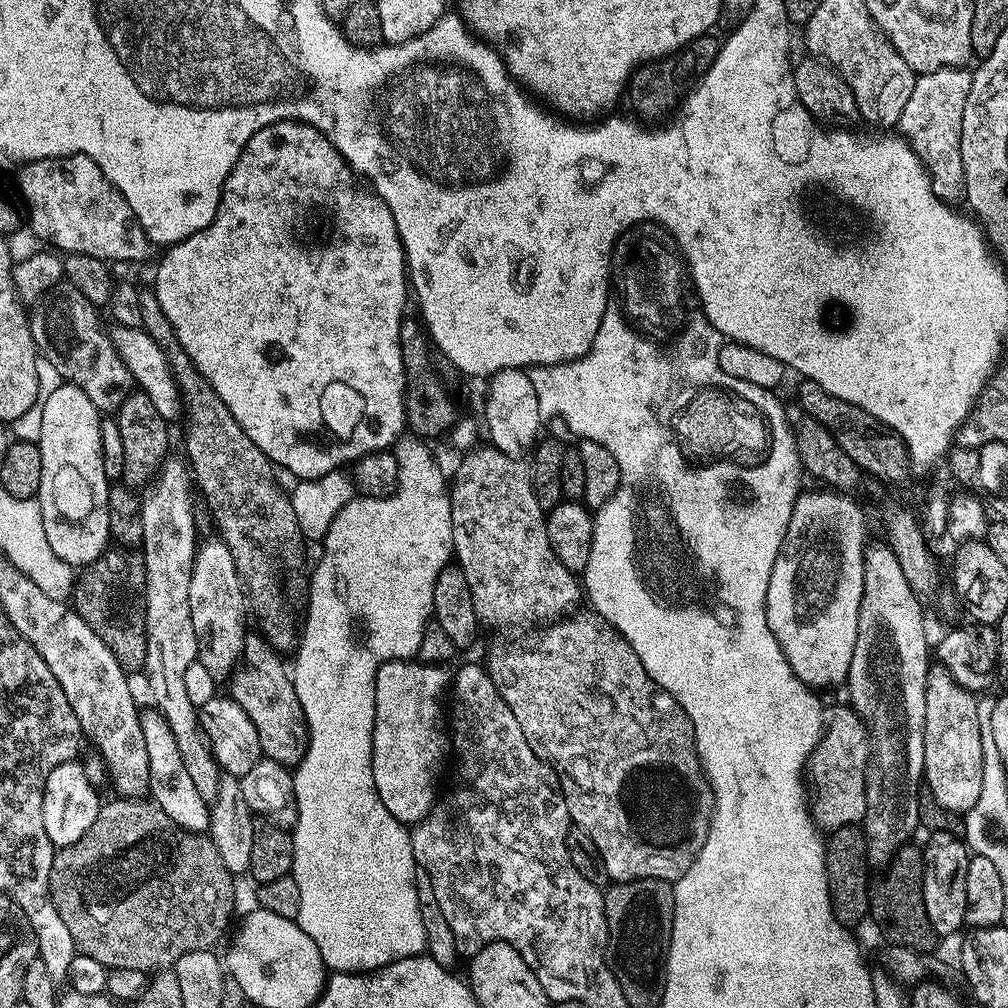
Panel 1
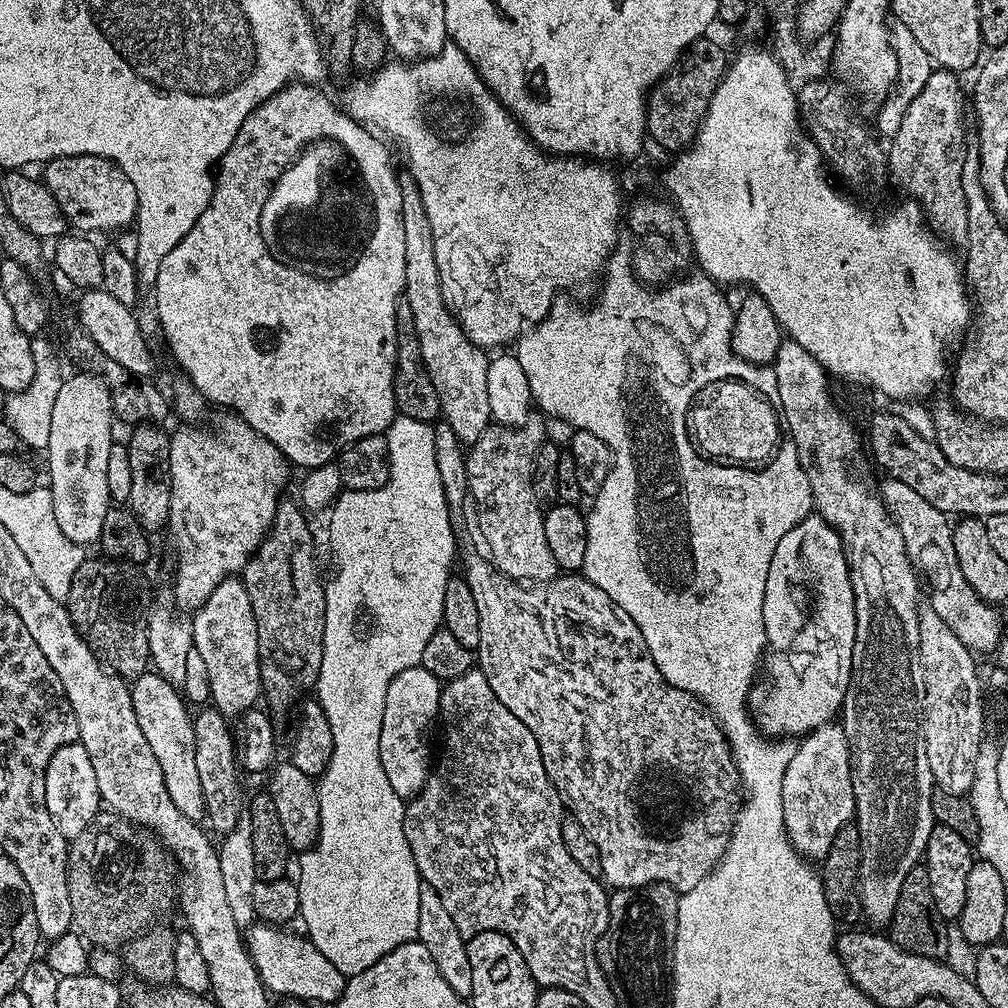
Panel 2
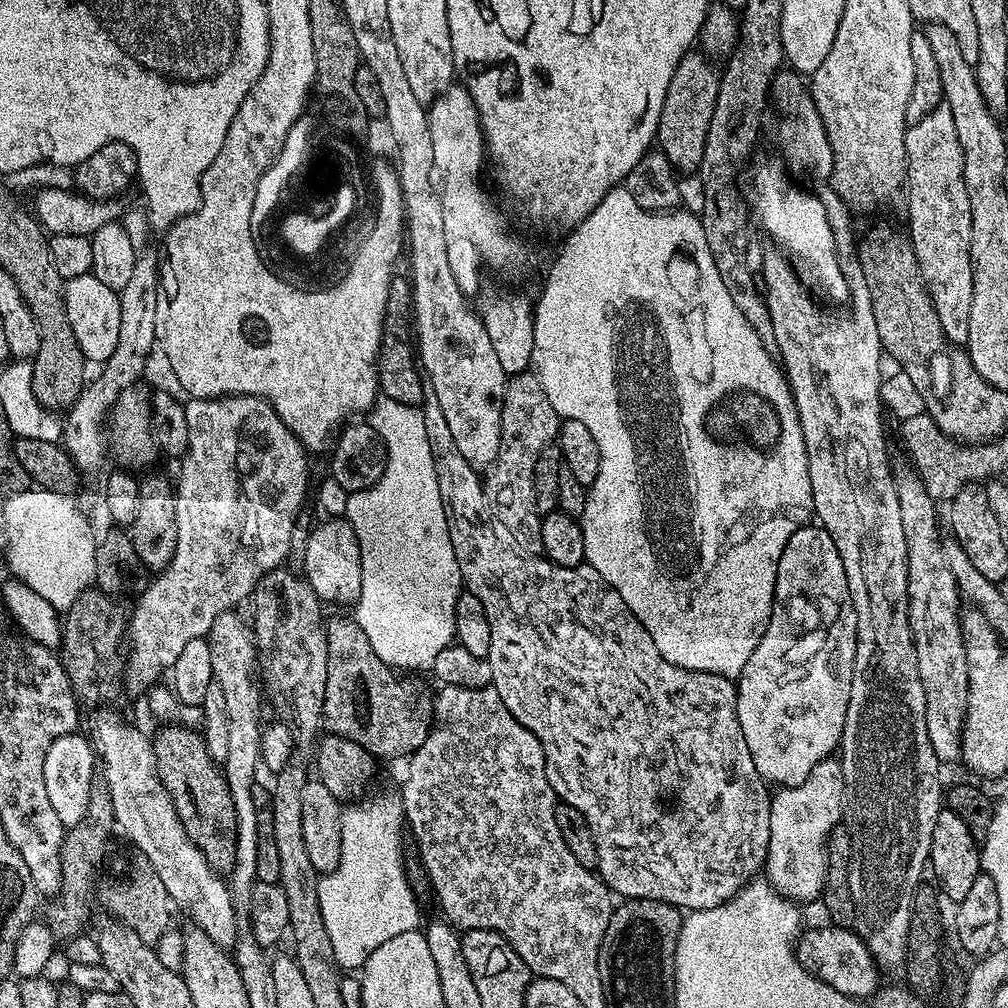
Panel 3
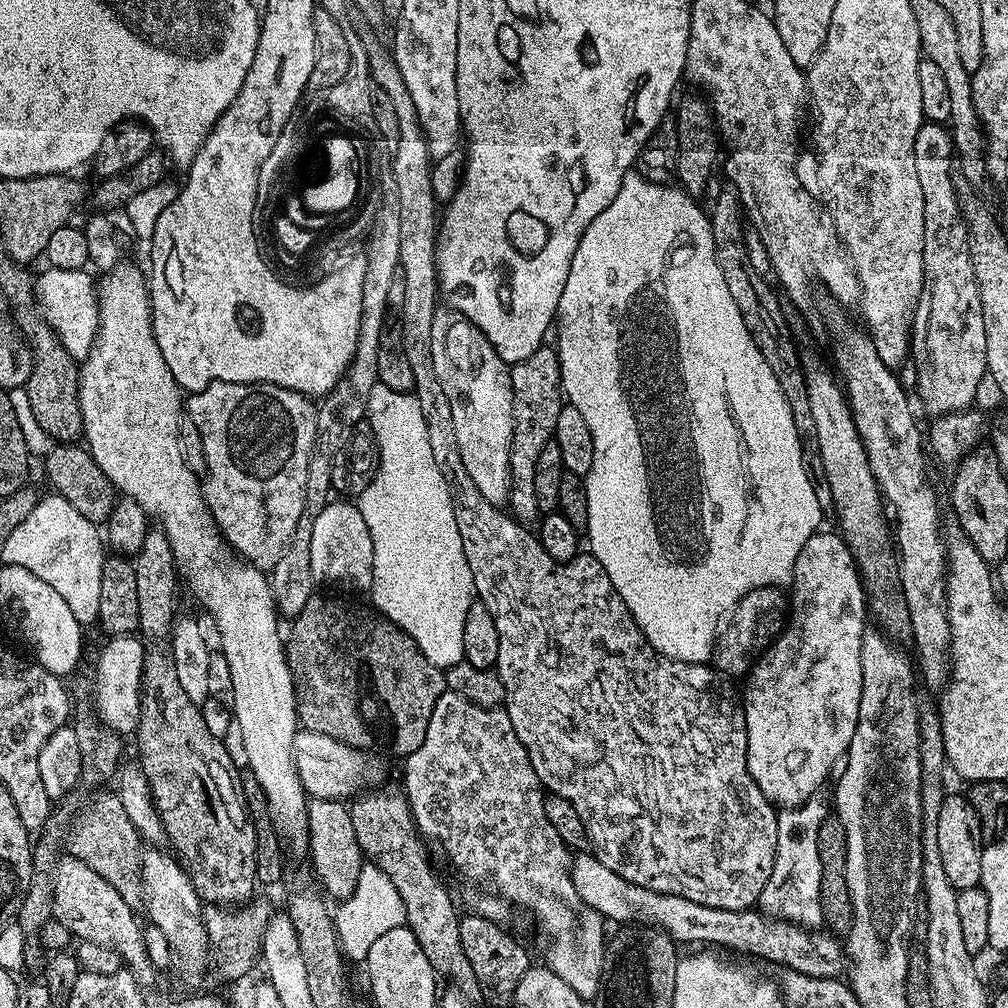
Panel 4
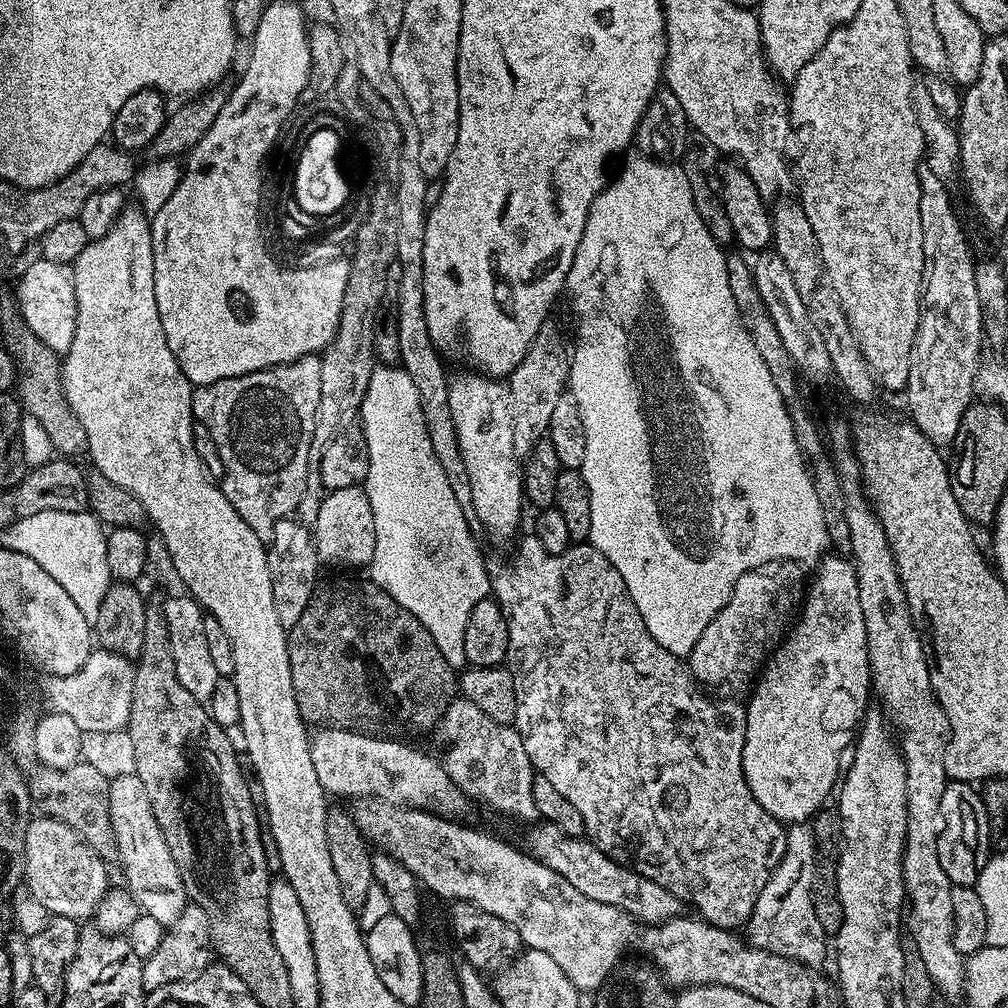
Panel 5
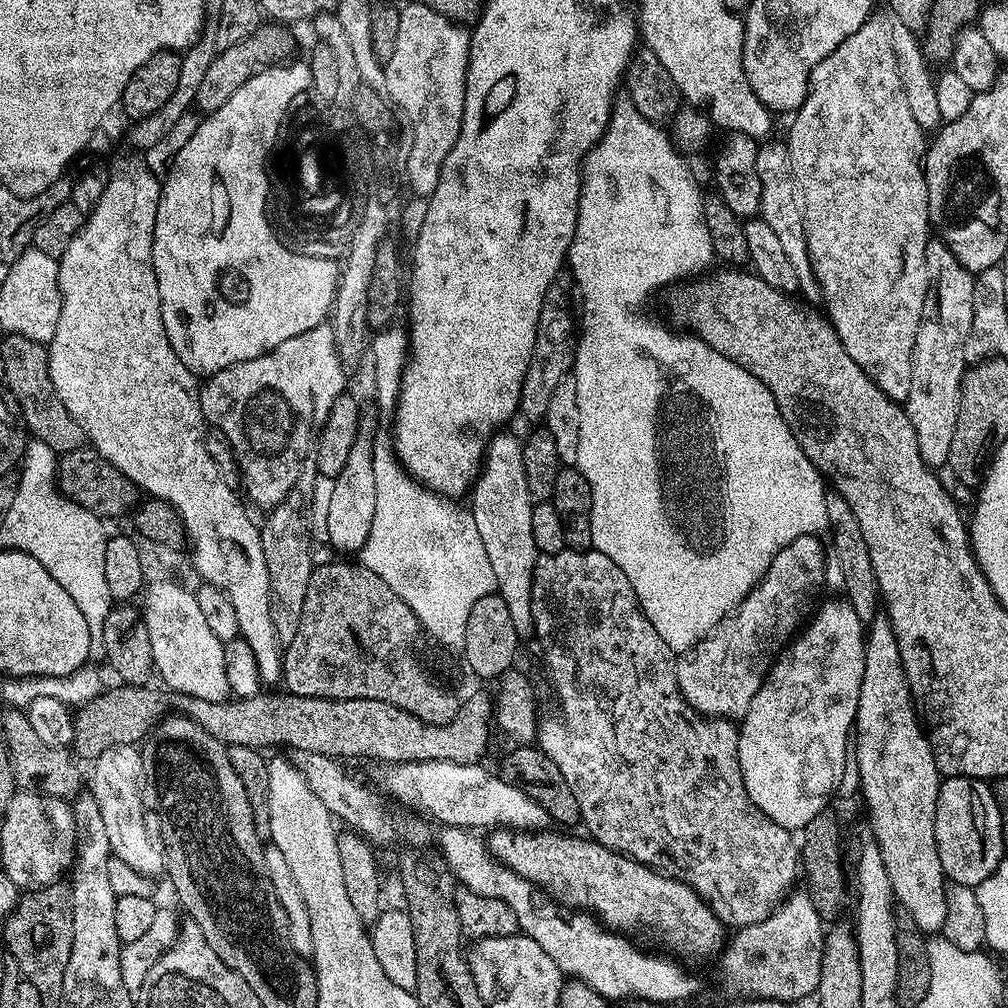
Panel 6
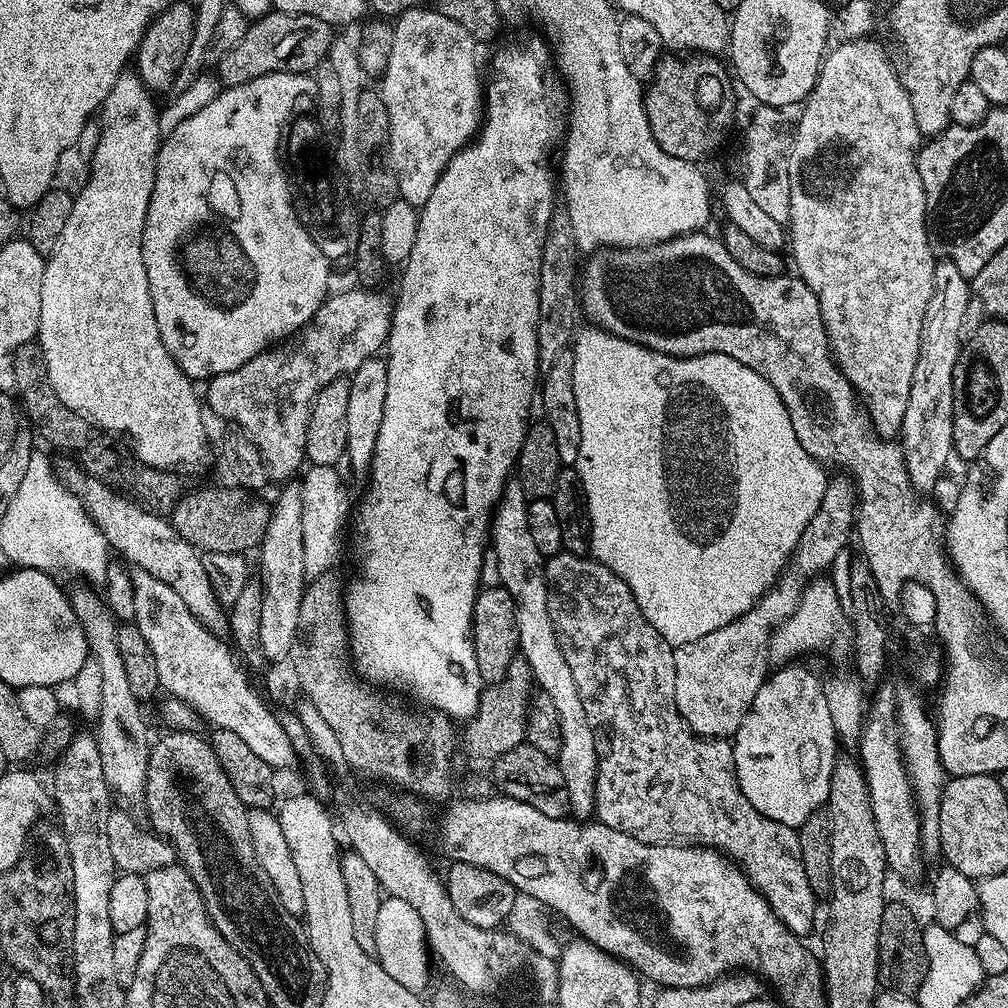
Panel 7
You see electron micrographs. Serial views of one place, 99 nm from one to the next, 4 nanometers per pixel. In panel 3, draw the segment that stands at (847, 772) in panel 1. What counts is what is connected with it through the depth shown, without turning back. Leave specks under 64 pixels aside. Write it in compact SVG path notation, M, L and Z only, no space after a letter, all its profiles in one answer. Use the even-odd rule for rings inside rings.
M839 759L818 762L806 782L792 788L781 787L772 796L770 806L770 846L766 861L766 879L785 900L821 899L826 878L828 835L844 815L844 779Z

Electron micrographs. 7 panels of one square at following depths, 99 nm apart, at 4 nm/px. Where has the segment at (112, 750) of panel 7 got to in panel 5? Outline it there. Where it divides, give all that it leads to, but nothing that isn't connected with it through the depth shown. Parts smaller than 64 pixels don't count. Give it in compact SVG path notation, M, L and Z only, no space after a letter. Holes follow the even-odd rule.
M135 774L115 778L109 783L108 805L116 838L116 854L120 856L126 878L125 887L145 915L158 919L165 926L173 924L181 916L188 899L177 863L150 806L146 786Z

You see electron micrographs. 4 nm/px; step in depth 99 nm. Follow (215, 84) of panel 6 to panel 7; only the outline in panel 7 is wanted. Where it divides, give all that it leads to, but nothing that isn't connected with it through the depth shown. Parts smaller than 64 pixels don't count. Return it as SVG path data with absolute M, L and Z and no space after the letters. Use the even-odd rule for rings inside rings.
M271 10L262 17L253 19L246 34L237 45L233 46L218 63L218 79L224 88L233 88L242 82L262 78L267 72L302 72L311 73L321 63L327 61L328 52L324 48L300 48L302 28L308 32L316 30L318 18L309 16L291 16L285 12Z

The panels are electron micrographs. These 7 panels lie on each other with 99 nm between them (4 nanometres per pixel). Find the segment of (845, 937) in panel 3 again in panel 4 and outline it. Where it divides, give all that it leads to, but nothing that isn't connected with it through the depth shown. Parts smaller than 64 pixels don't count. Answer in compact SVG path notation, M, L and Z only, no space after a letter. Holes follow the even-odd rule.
M584 850L573 859L572 886L575 895L581 896L587 907L595 909L605 921L620 920L616 922L631 922L634 924L649 924L652 927L659 927L669 933L671 938L678 944L683 942L706 942L708 946L720 946L722 944L740 952L750 952L756 956L762 956L766 960L774 960L781 967L787 968L791 972L800 974L810 974L823 980L834 980L843 977L846 972L846 948L840 944L835 935L827 930L817 930L815 928L803 928L800 924L791 924L788 920L775 919L763 911L743 908L742 910L722 910L714 906L706 906L698 902L690 902L690 898L675 896L669 892L655 892L646 886L638 886L634 882L628 882L622 878L622 874L614 874L607 866L602 866L602 862L591 851Z

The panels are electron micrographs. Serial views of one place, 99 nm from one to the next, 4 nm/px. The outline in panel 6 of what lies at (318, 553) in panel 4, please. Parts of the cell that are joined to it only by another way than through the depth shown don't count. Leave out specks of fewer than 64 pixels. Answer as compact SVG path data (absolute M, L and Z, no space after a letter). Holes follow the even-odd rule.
M363 415L360 421L359 433L350 448L346 465L342 466L334 478L334 491L327 516L326 536L330 538L331 547L346 552L358 552L369 537L370 527L373 525L375 499L375 475L373 464L373 446L375 444L376 430L374 422Z

